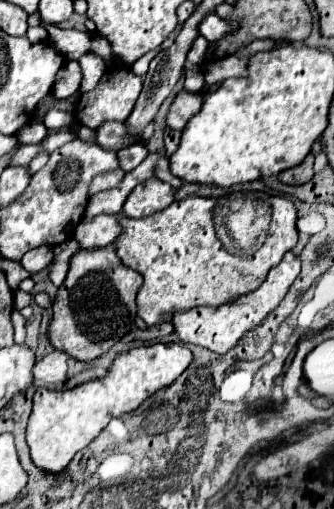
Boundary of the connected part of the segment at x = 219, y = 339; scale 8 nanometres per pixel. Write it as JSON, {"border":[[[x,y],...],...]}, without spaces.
{"border":[[[286,252],[282,262],[268,272],[268,276],[260,284],[260,288],[256,288],[256,290],[252,290],[232,302],[214,306],[214,308],[202,306],[202,308],[190,308],[186,312],[178,312],[172,318],[174,330],[184,344],[198,344],[198,346],[204,346],[216,354],[226,354],[228,350],[232,350],[238,344],[238,340],[248,330],[256,328],[280,304],[280,300],[286,296],[290,284],[296,280],[298,274],[300,274],[300,260],[292,252]]]}

